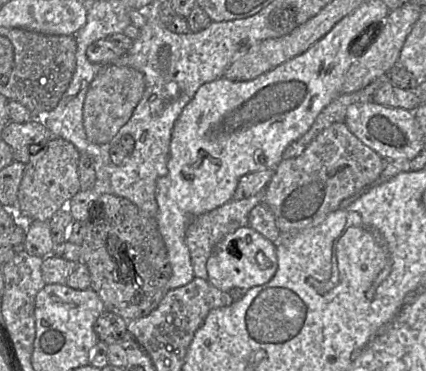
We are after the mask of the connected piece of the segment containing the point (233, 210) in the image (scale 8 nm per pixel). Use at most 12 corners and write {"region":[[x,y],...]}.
{"region":[[266,190],[194,218],[186,230],[195,277],[226,235],[249,226]]}

